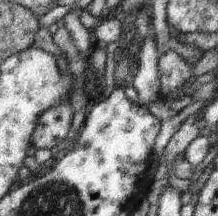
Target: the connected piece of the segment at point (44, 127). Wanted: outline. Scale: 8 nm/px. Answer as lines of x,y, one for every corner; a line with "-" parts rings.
69,101
44,111
37,120
32,133
32,144
37,149
53,149
71,131
73,111

